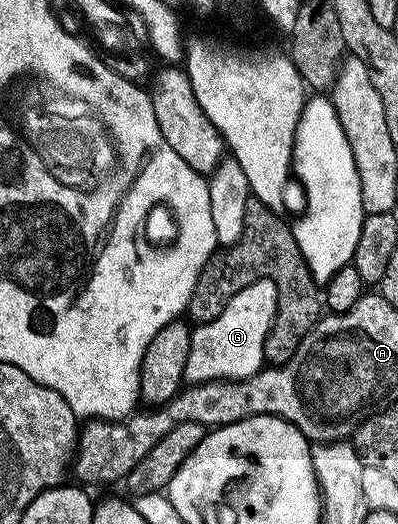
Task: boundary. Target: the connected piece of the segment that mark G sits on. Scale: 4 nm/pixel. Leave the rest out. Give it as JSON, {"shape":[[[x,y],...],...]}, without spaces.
{"shape":[[[271,279],[249,285],[212,323],[204,323],[192,334],[186,382],[191,385],[212,381],[238,381],[258,375],[268,362],[266,341],[279,313],[279,290]]]}

